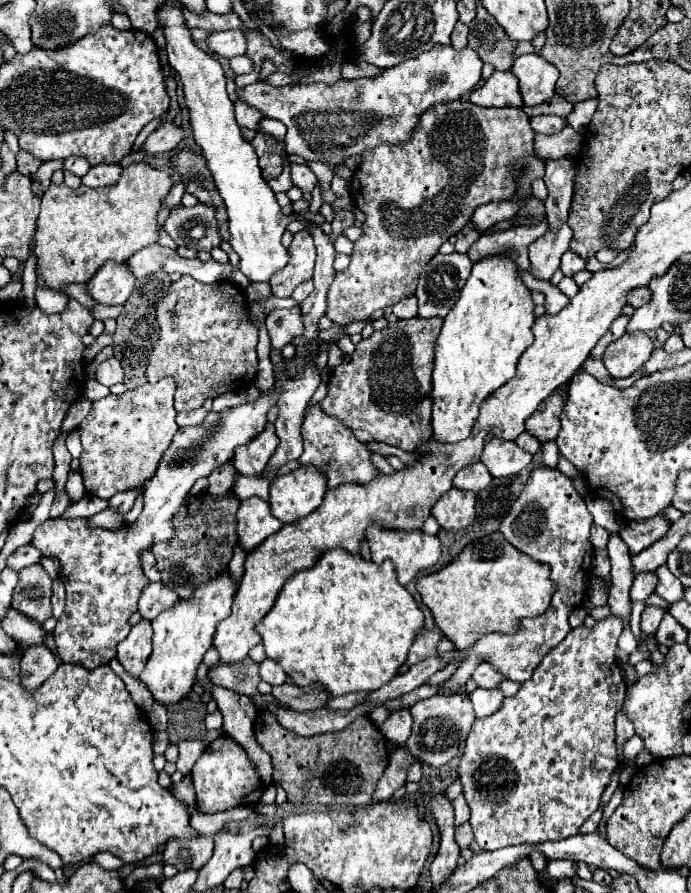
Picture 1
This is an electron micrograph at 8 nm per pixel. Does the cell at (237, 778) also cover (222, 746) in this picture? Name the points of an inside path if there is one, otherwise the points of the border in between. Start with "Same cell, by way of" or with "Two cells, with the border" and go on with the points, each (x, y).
Same cell, by way of (233, 762)

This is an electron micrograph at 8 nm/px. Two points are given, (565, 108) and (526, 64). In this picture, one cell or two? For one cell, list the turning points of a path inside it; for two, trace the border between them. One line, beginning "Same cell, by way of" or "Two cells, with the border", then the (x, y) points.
Two cells, with the border (524, 106), (534, 107), (537, 105), (541, 105), (541, 103), (548, 101), (549, 99), (551, 99), (551, 97), (554, 97), (556, 94)

